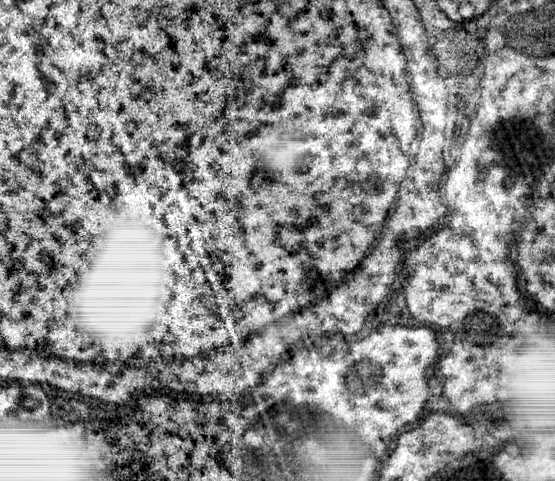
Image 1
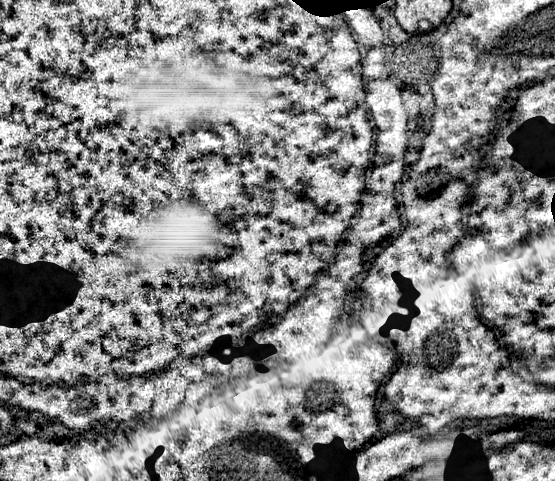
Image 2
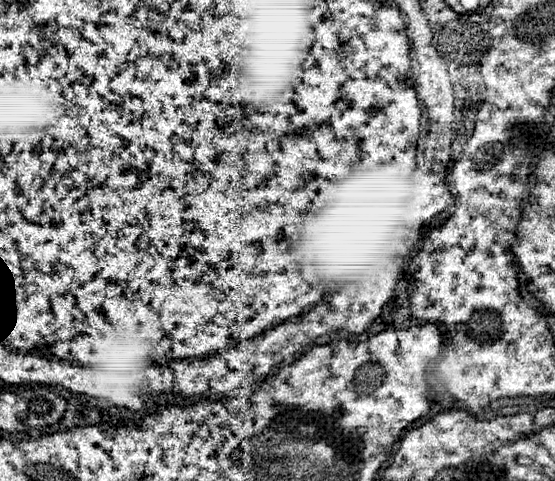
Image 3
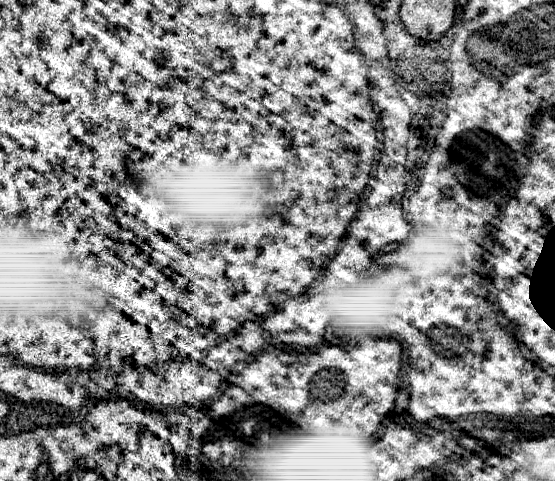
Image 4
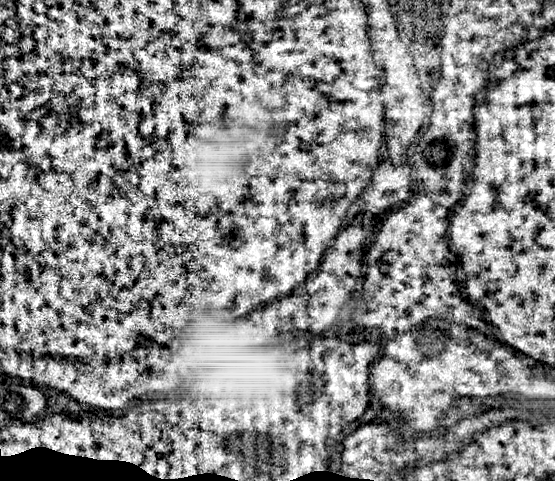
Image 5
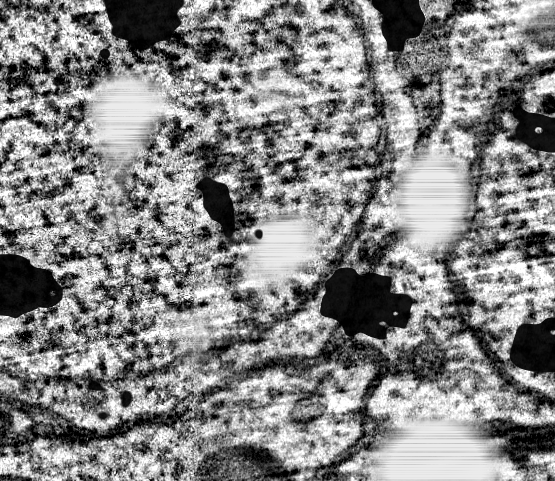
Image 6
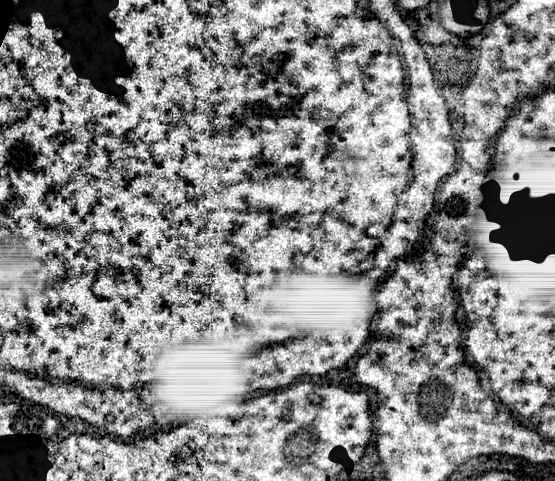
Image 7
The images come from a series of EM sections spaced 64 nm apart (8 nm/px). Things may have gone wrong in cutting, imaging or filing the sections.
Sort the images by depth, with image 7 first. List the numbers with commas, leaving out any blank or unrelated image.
7, 5, 6, 2, 3, 1, 4

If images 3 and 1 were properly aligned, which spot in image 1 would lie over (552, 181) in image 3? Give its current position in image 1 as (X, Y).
(546, 188)

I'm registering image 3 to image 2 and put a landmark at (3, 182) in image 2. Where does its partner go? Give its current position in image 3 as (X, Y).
(55, 169)

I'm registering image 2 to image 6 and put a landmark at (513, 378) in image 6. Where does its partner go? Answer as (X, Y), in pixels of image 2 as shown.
(521, 374)

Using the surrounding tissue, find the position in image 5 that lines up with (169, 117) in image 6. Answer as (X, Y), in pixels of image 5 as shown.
(171, 92)

